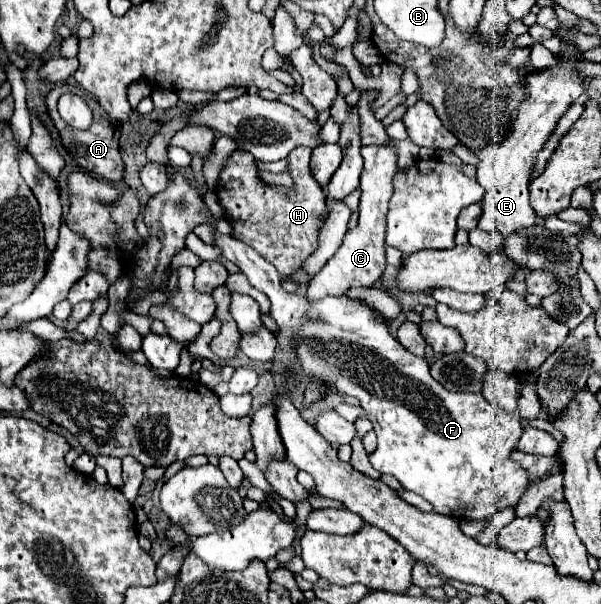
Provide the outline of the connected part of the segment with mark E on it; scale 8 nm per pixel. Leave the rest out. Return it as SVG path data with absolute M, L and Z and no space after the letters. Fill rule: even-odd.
M563 39L563 53L559 55L559 65L555 69L545 69L531 73L525 81L527 99L519 105L513 121L513 129L507 139L497 147L487 147L479 151L481 163L477 165L477 183L485 189L483 215L479 219L479 229L499 231L503 237L529 227L537 221L535 211L529 205L529 175L537 153L543 143L555 131L559 117L569 109L569 105L585 91L583 77L575 71L573 55L577 49Z

